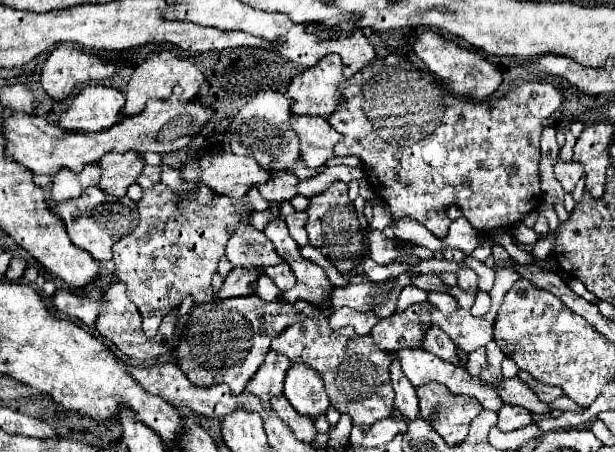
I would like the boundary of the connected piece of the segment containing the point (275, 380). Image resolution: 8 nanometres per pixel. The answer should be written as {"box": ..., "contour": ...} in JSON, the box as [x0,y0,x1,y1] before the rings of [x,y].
{"box":[247,351,289,407],"contour":[[[269,351],[263,367],[259,367],[251,383],[247,383],[247,391],[257,395],[263,403],[267,403],[267,407],[271,407],[269,405],[271,395],[283,393],[283,379],[287,371],[289,371],[289,359],[285,355]]]}

